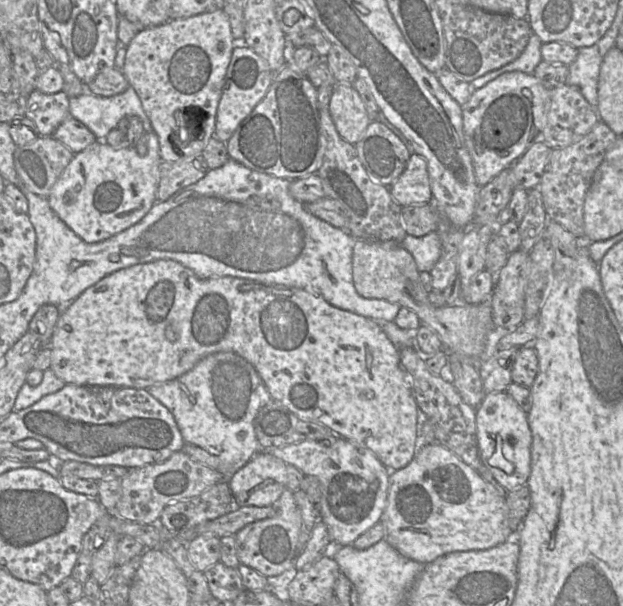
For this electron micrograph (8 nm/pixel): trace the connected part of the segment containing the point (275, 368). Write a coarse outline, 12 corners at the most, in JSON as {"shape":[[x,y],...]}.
{"shape":[[173,260],[105,276],[48,347],[148,389],[209,354],[390,471],[422,415],[377,321]]}

